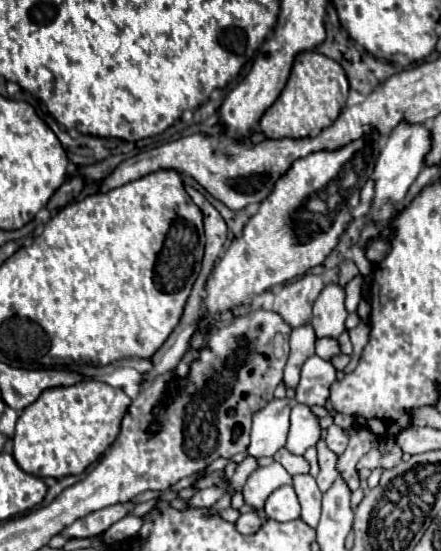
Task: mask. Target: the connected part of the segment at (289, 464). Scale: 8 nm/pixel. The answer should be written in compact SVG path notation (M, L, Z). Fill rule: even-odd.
M280 449L276 455L274 455L274 461L278 461L290 475L298 475L298 473L308 473L310 465L304 457L298 457L298 455L292 455L288 449Z

